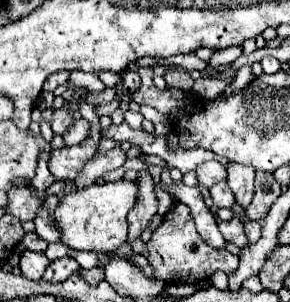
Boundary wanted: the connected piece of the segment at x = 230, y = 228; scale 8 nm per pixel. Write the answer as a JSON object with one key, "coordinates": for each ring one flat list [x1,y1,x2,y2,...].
{"coordinates":[[236,216,230,222,220,222,218,228,220,228,220,232,222,232,222,236,224,236,226,242,236,244,238,248,244,248,248,244,246,234,244,234,244,226,242,226,242,222]]}

